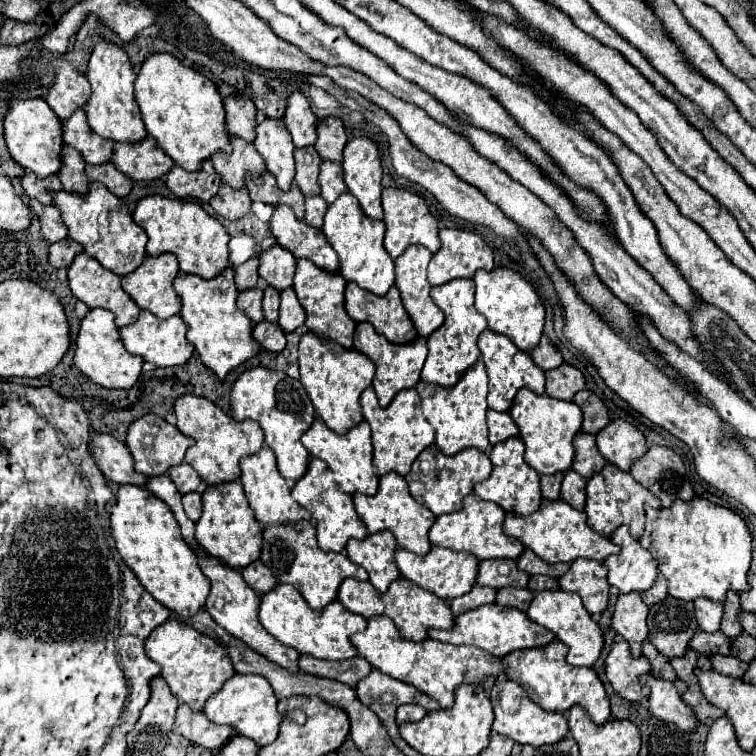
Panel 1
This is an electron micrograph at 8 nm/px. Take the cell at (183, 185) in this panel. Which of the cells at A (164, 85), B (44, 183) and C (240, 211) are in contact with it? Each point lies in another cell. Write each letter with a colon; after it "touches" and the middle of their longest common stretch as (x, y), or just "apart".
A: touches (192, 171)
B: apart
C: touches (215, 194)

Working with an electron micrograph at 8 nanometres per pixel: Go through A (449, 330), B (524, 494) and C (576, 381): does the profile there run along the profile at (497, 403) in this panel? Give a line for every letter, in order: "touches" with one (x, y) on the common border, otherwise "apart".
A: touches (477, 342)
B: apart
C: touches (545, 382)

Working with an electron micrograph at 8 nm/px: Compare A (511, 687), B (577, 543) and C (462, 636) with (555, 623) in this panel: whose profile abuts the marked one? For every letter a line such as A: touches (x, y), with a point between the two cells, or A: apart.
A: apart
B: apart
C: touches (540, 624)

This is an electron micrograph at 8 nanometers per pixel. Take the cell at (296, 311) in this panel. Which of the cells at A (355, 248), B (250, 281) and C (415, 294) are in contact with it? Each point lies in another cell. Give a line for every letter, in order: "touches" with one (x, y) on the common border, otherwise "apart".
A: apart
B: apart
C: apart

